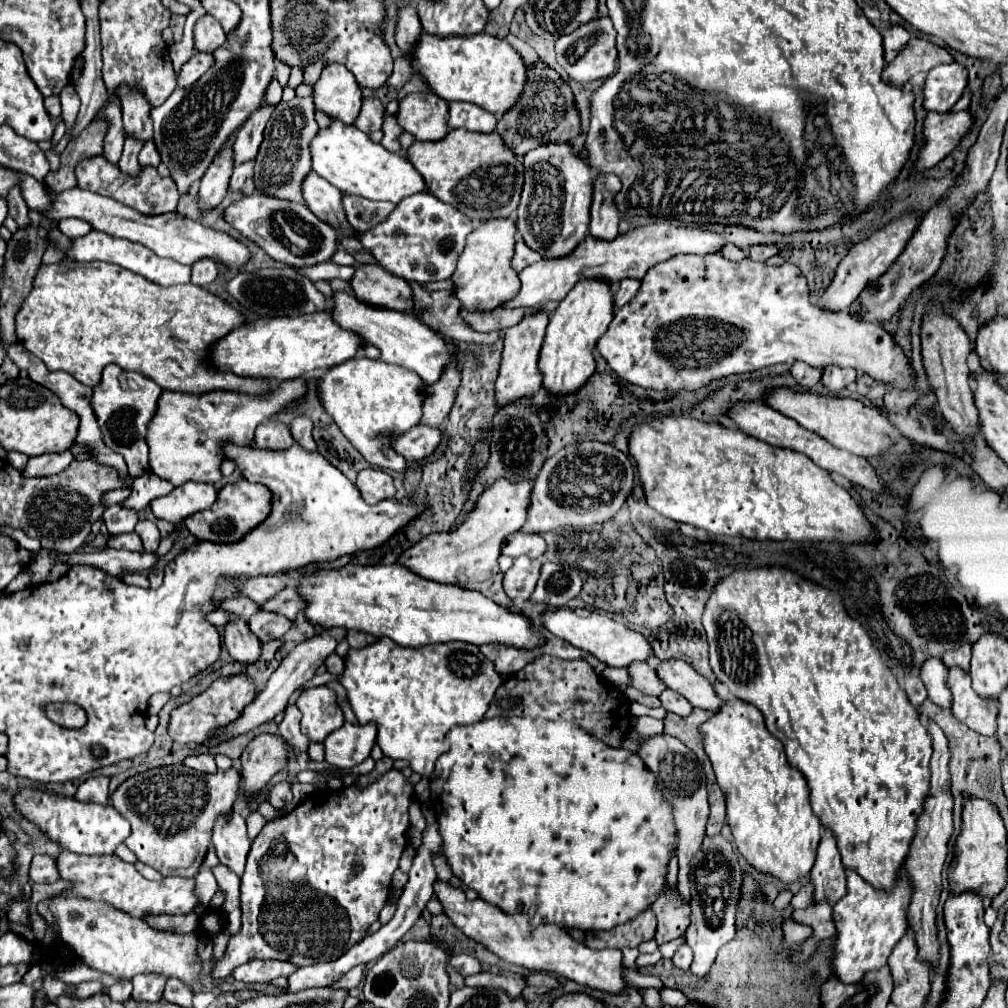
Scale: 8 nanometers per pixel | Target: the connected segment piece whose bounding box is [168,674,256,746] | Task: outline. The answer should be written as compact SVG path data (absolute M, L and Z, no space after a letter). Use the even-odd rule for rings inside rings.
M244 674L230 676L230 678L218 678L218 680L212 682L212 686L206 692L192 698L192 702L186 702L186 704L178 706L176 710L172 710L170 724L168 724L168 734L176 744L182 744L182 746L202 744L214 728L236 720L242 714L244 706L250 704L254 696L256 696L254 684ZM234 702L236 702L236 706L234 706Z

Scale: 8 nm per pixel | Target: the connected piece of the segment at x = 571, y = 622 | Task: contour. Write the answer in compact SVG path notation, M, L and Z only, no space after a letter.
M560 608L556 612L548 612L542 618L542 622L554 636L570 642L572 646L576 646L580 650L590 652L600 662L604 662L606 666L612 666L612 668L628 668L632 662L646 662L652 656L652 646L646 640L646 636L642 636L636 630L626 628L624 624L620 624L596 610Z

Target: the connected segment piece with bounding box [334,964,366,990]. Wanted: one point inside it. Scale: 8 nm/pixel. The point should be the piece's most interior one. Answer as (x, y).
(354, 977)

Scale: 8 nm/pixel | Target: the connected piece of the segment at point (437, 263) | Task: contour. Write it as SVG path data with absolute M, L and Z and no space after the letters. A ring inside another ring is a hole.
M416 194L404 198L394 212L368 232L360 232L360 242L370 250L380 266L404 280L432 282L446 280L454 274L458 256L466 246L466 236L472 232L472 222L466 214L460 214L454 206L448 206L434 198L432 194Z

